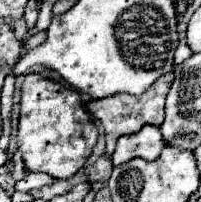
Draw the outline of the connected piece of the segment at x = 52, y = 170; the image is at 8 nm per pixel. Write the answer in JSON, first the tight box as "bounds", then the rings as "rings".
{"bounds":[18,74,98,178],"rings":[[[26,74],[20,102],[18,150],[30,172],[46,172],[52,178],[74,176],[92,154],[98,142],[98,128],[82,106],[74,88],[66,88],[42,74]]]}

